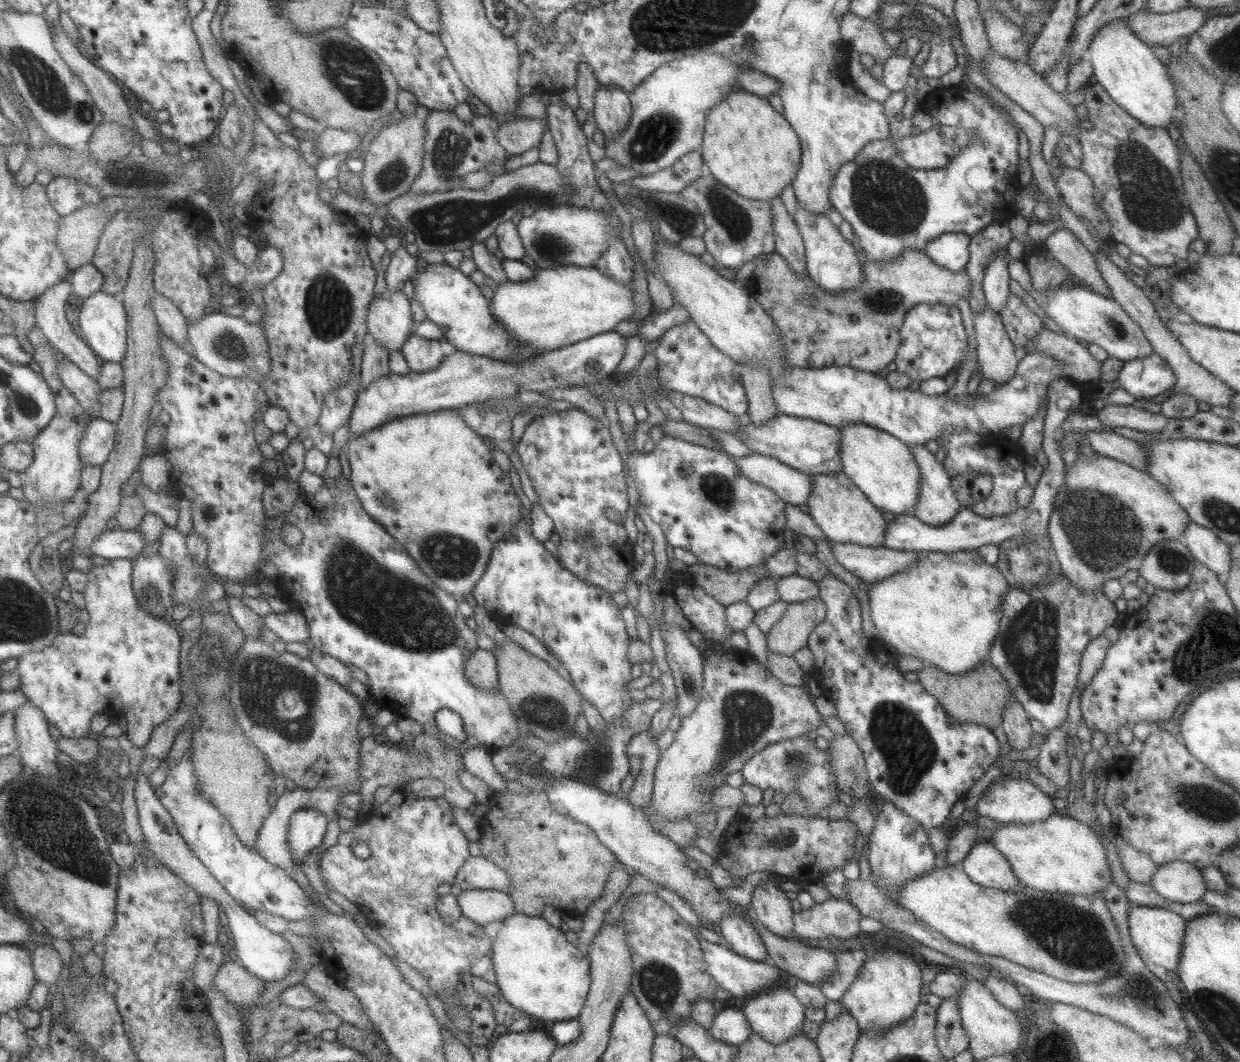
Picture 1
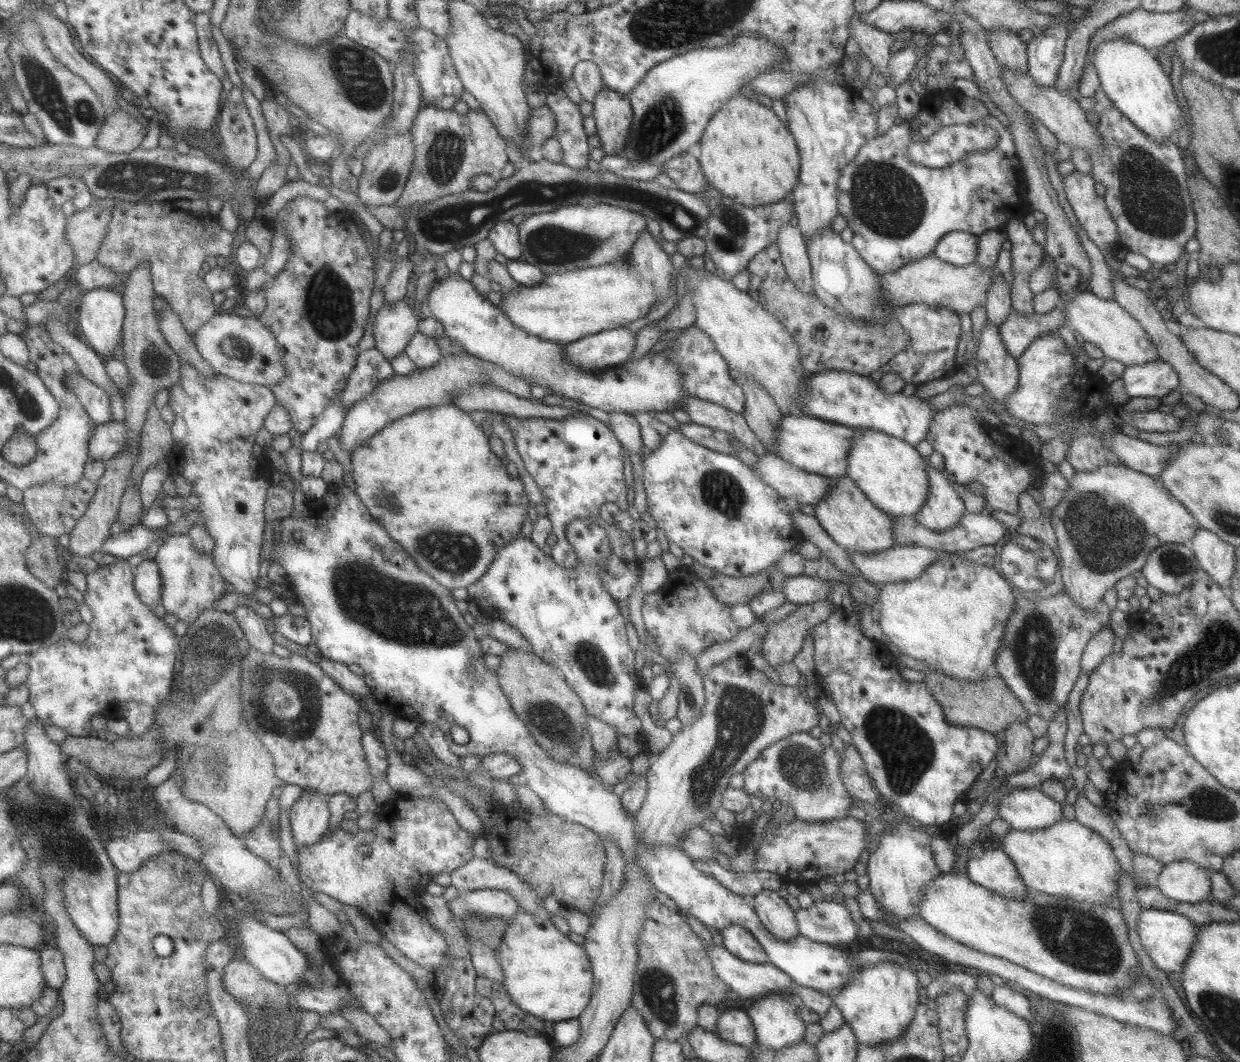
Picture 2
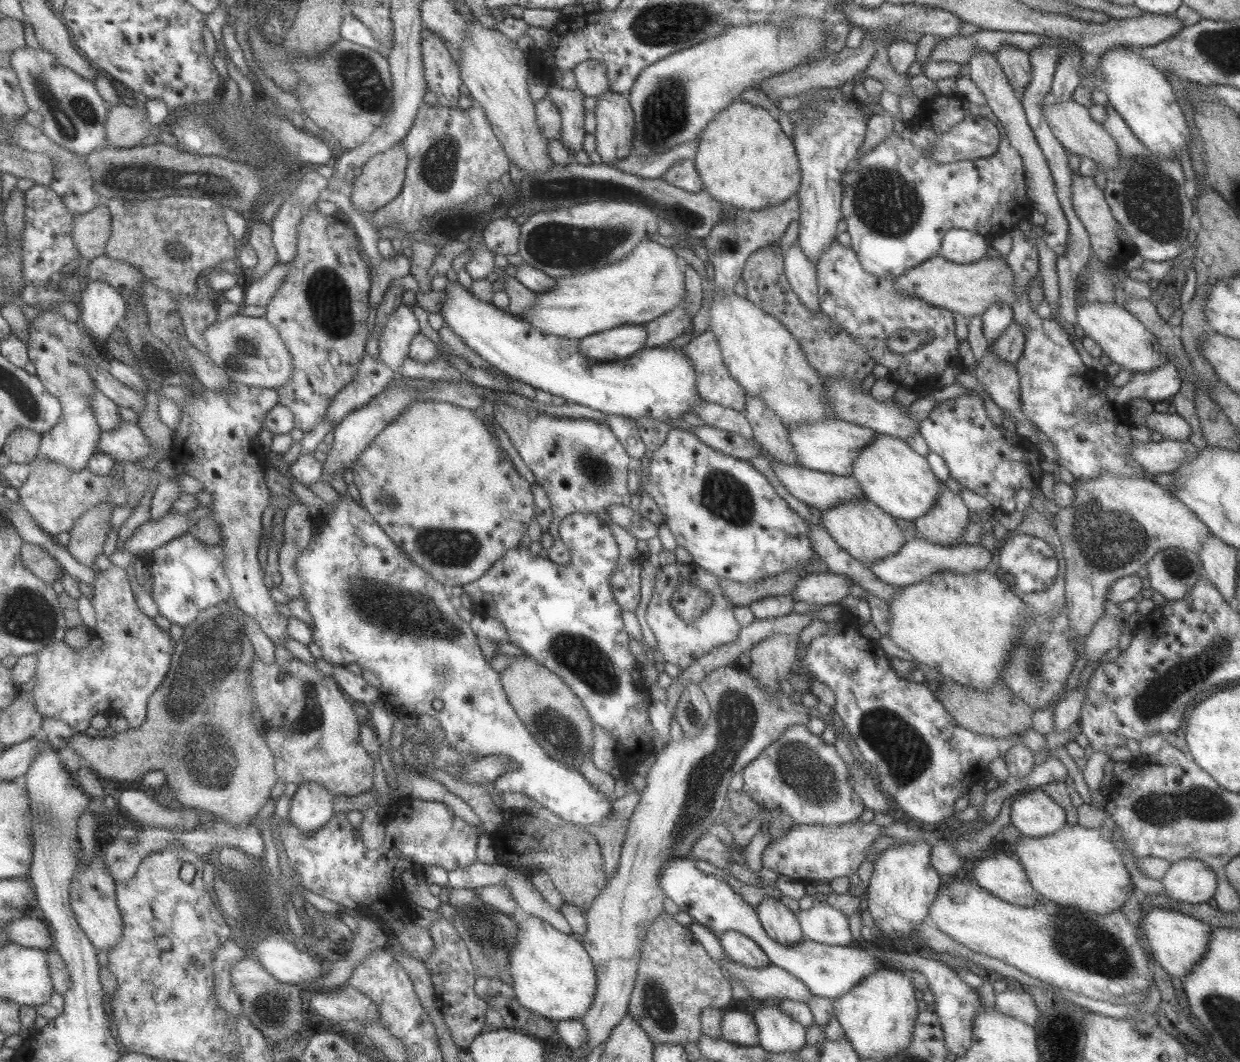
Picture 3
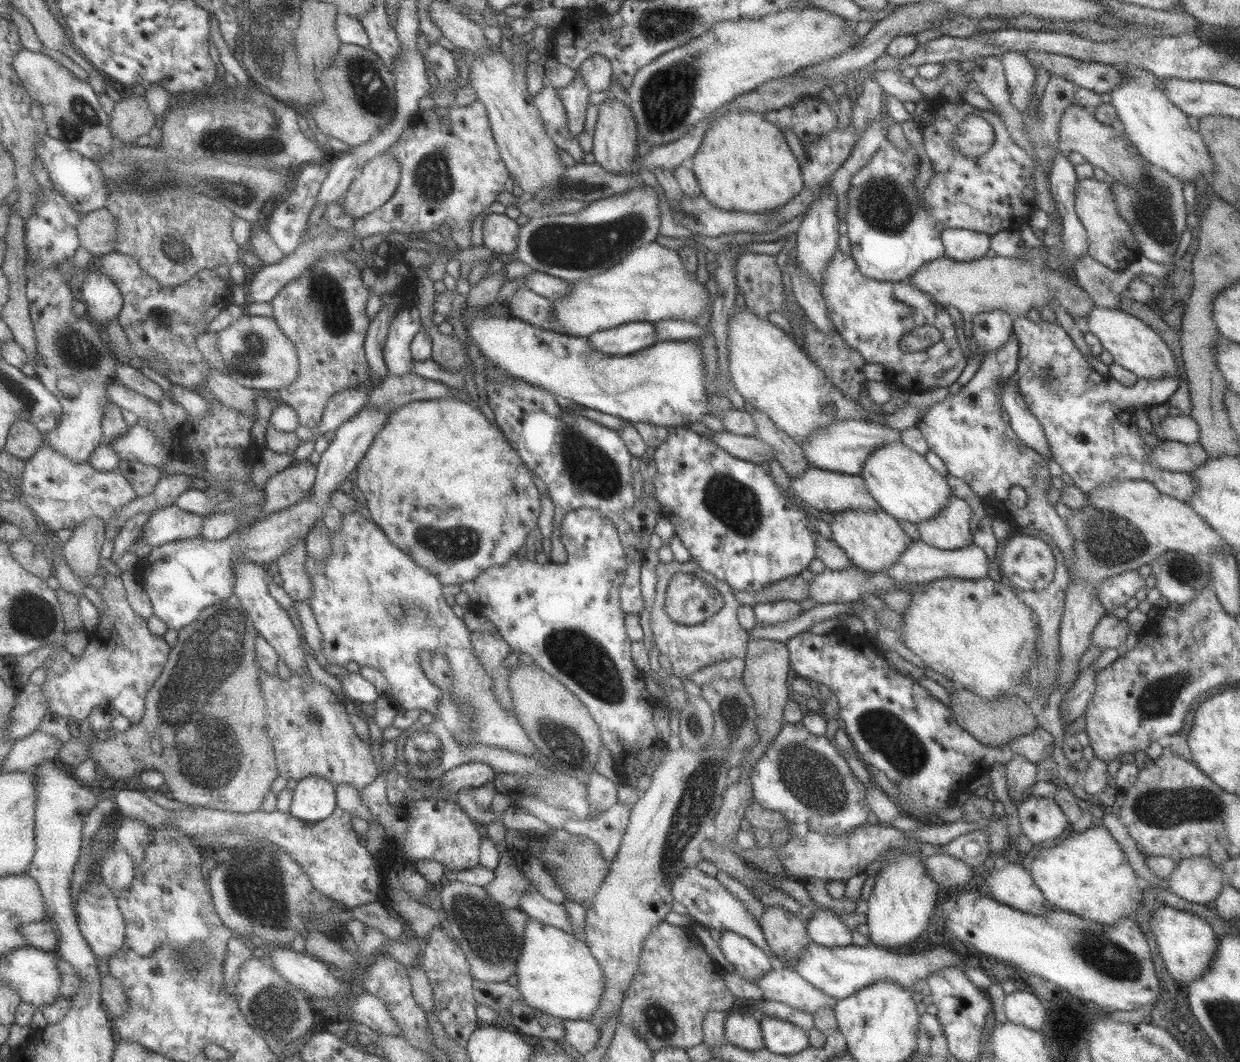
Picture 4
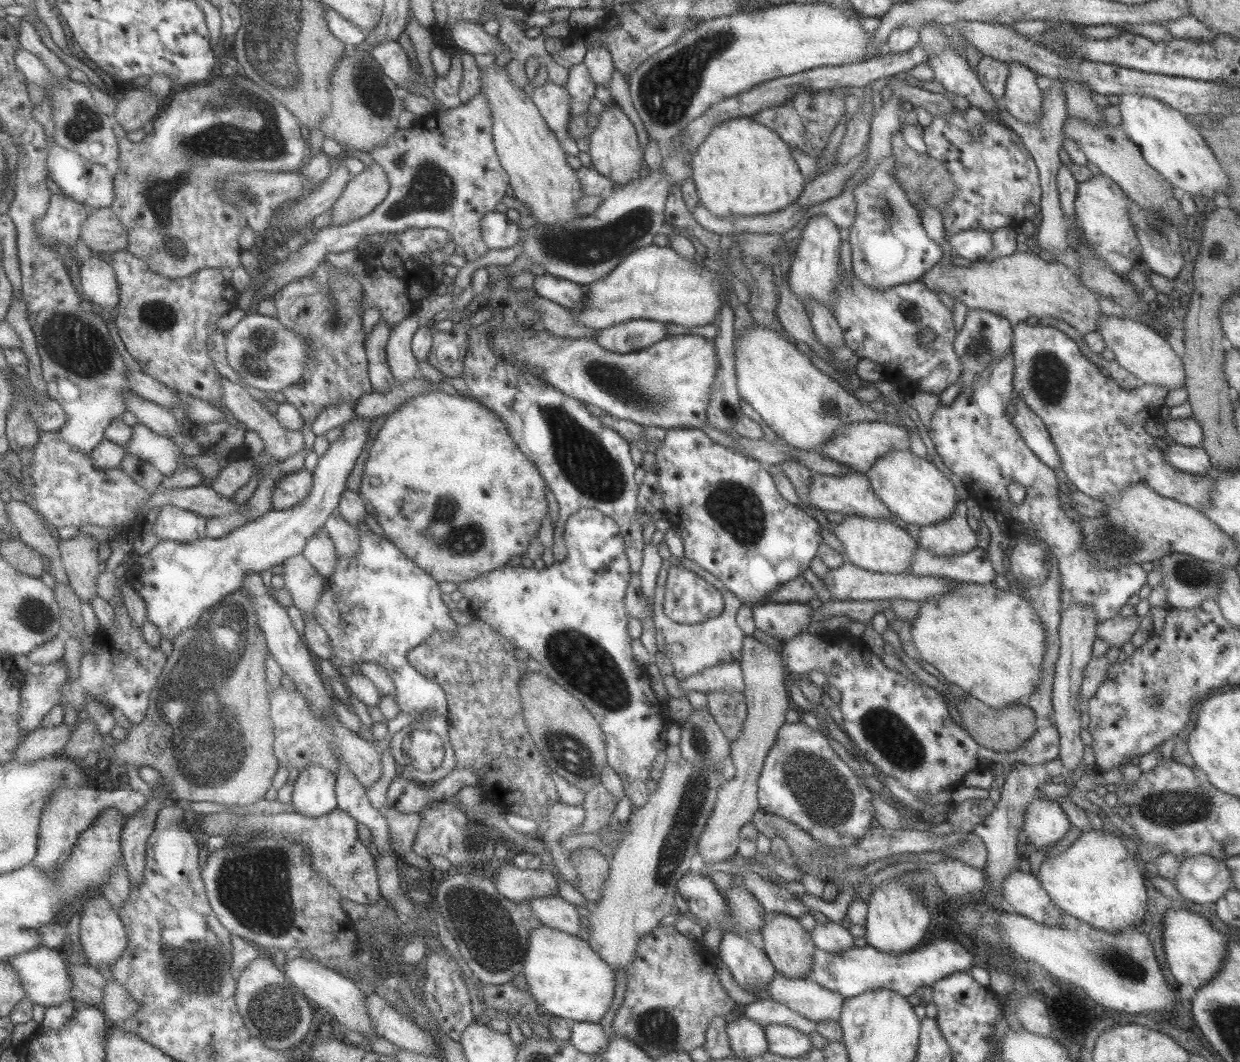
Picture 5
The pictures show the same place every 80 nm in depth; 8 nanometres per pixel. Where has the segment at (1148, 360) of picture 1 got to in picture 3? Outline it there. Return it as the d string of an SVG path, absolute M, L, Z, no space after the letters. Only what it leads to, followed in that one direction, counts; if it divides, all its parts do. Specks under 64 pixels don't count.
M1017 225L1009 231L1012 247L1004 257L1014 274L1015 305L1012 320L1023 329L1025 345L1016 370L1020 383L1022 413L1039 430L1043 439L1055 447L1056 464L1070 472L1074 480L1085 482L1088 478L1110 472L1117 476L1139 478L1147 476L1167 492L1174 492L1174 482L1170 473L1151 475L1134 462L1130 455L1132 439L1129 436L1129 399L1145 398L1150 403L1165 401L1181 388L1181 381L1175 366L1171 363L1147 373L1135 372L1123 386L1115 386L1109 378L1091 372L1081 362L1077 350L1069 342L1062 326L1050 318L1040 318L1029 307L1027 284L1037 274L1037 251L1035 244L1019 231Z

